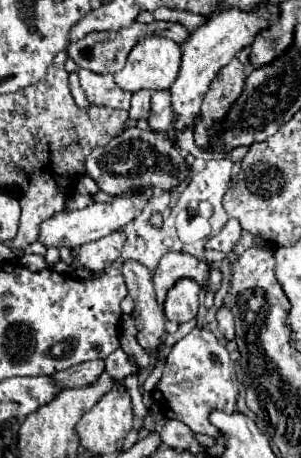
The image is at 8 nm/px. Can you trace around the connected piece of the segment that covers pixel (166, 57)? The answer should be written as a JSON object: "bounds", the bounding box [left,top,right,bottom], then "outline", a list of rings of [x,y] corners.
{"bounds":[115,35,181,91],"outline":[[[151,35],[143,41],[139,41],[127,59],[127,65],[115,73],[115,83],[125,89],[125,91],[139,91],[139,89],[169,89],[171,83],[177,79],[179,73],[179,63],[181,63],[181,49],[175,41],[167,39],[167,37],[159,37],[159,35]]]}

